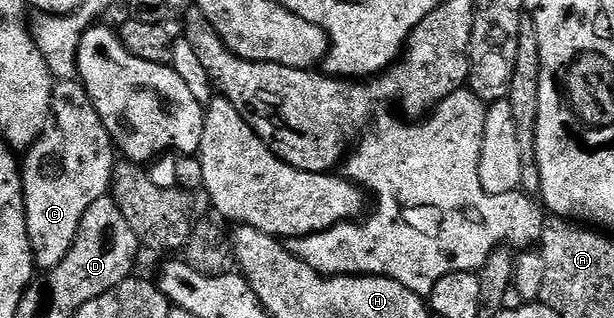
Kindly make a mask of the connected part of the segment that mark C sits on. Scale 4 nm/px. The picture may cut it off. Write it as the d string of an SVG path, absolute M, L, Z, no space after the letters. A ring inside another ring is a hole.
M79 80L56 81L52 87L50 124L44 134L23 154L20 171L26 231L32 244L32 259L37 270L53 269L58 267L58 263L62 263L62 259L66 259L78 235L82 215L86 215L90 203L98 203L98 199L109 196L112 187L112 168L116 166L117 160L118 153L113 146L112 137L106 131L83 85Z

